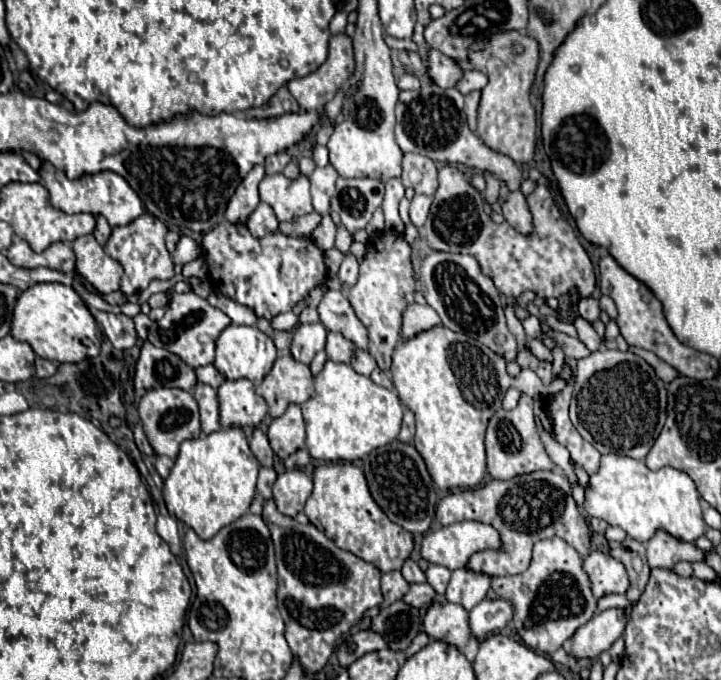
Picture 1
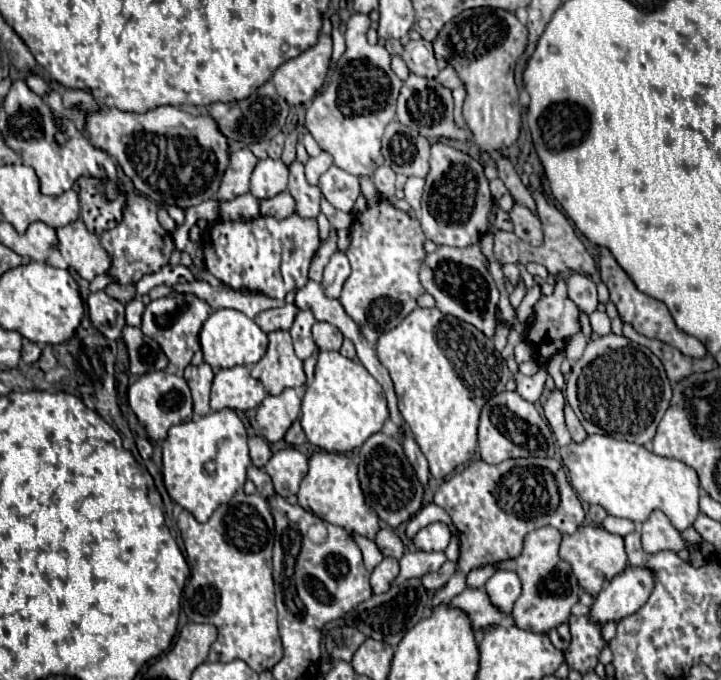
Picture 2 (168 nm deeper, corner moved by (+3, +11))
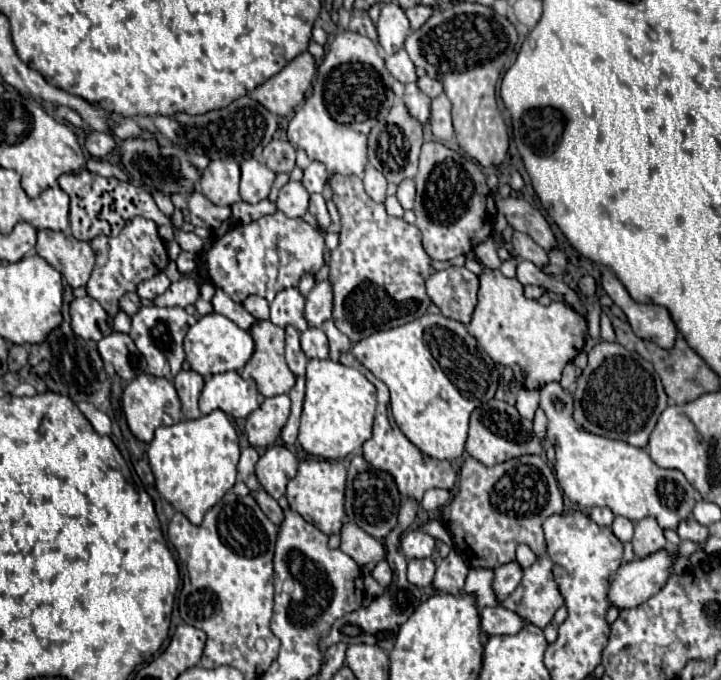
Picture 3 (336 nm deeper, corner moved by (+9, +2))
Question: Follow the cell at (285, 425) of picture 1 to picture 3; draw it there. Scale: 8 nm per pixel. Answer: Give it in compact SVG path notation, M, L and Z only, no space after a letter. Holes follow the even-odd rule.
M275 395L265 399L259 409L255 409L245 423L245 435L249 443L257 449L267 449L273 445L287 423L291 401L287 395Z

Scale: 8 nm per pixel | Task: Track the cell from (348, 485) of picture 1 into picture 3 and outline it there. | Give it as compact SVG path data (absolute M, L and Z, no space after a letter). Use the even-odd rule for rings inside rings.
M307 459L299 463L297 475L287 485L287 501L289 507L299 513L305 521L313 523L325 535L337 535L341 531L341 517L345 517L343 509L343 495L345 495L345 477L347 469L339 461L321 461L321 459Z

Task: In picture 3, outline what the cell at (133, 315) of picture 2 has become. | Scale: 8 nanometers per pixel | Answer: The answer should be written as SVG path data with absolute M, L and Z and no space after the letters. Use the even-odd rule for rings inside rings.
M119 311L115 315L115 319L113 319L113 329L119 331L119 333L129 333L129 329L131 329L131 317L127 313Z

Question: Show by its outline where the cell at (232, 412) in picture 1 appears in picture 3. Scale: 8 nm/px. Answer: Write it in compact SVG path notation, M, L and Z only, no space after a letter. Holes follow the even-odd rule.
M237 371L217 373L205 381L199 397L203 415L221 409L231 417L247 417L259 405L259 391L253 379L245 381Z

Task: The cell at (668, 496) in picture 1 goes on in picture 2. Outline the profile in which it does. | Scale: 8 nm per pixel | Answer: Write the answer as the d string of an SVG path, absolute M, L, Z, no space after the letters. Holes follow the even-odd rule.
M599 434L587 436L583 444L571 442L561 448L561 458L577 496L587 504L603 506L611 516L627 518L639 526L653 510L661 510L681 532L699 516L697 472L675 458L657 456L645 446Z

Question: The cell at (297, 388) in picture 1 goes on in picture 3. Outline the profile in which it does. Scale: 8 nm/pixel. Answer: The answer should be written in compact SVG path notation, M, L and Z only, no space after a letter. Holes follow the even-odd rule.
M257 321L257 329L253 329L251 337L255 341L255 351L243 367L243 377L255 379L263 397L289 393L295 385L295 375L289 371L283 357L285 331L271 321Z

